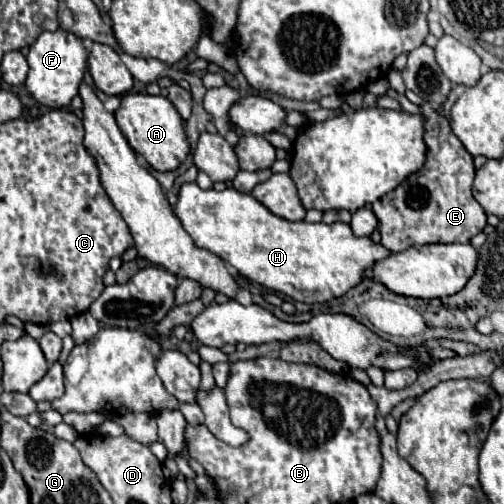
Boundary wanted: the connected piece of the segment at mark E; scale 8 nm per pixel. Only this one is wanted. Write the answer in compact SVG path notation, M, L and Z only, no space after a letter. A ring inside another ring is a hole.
M444 117L444 133L438 127L434 129L426 125L424 143L428 147L424 167L418 173L410 175L406 181L402 181L394 189L392 199L388 195L388 203L372 205L372 211L378 217L378 231L382 235L382 245L388 251L404 251L408 247L428 245L428 243L468 243L470 237L478 235L486 225L486 213L472 197L472 181L474 181L472 155L464 149L460 139L450 131L446 117Z

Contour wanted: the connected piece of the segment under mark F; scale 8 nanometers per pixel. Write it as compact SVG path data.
M44 31L28 49L26 61L30 65L28 77L24 81L28 93L44 107L48 109L66 109L74 95L78 95L78 85L84 77L86 69L86 51L82 47L82 41L68 33L68 31Z

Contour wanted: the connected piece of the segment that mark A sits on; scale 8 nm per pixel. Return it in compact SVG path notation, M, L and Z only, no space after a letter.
M128 93L122 97L120 107L114 113L116 123L122 135L128 139L130 147L142 155L150 167L156 171L172 171L176 169L190 151L186 141L184 123L176 107L162 95L148 95L148 93Z

